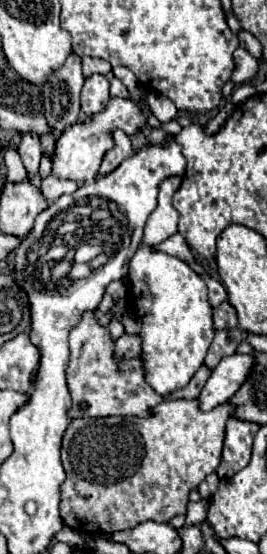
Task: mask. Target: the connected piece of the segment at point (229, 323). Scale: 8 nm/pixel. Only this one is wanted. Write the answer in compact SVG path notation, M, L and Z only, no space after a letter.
M229 302L219 304L213 310L213 328L215 330L227 330L227 328L235 328L237 326L237 314L235 308Z

